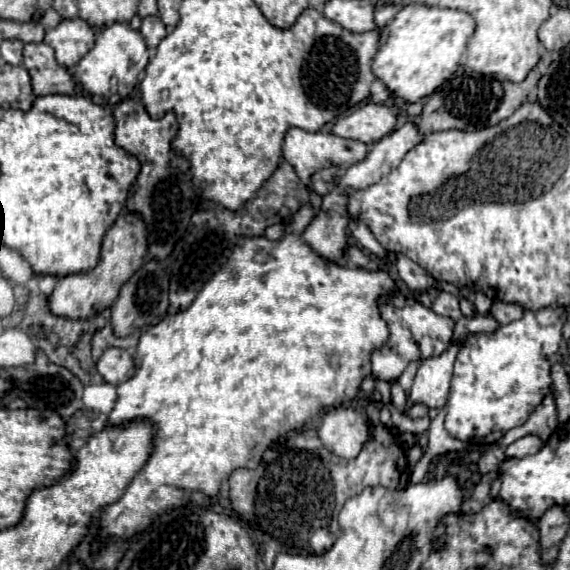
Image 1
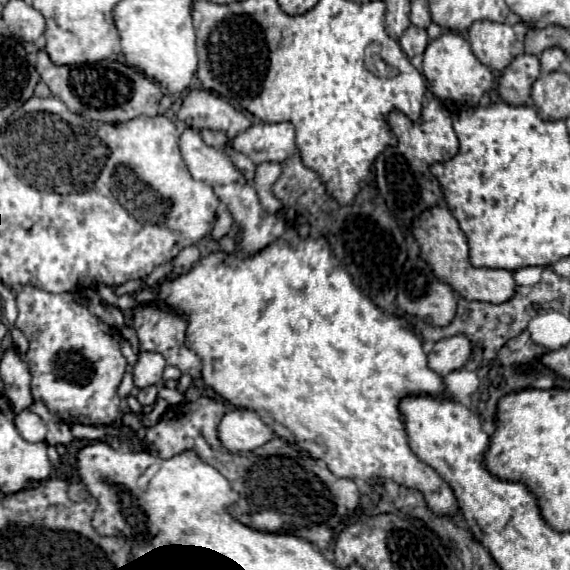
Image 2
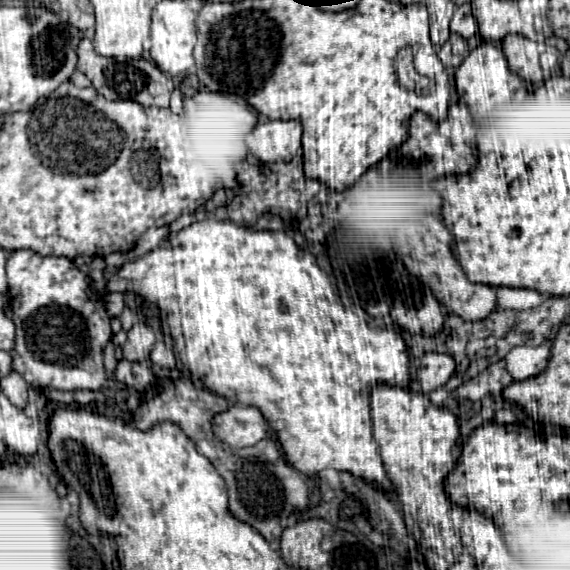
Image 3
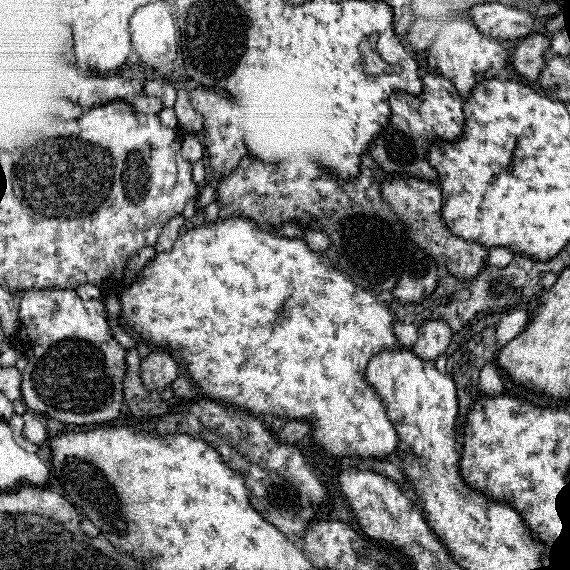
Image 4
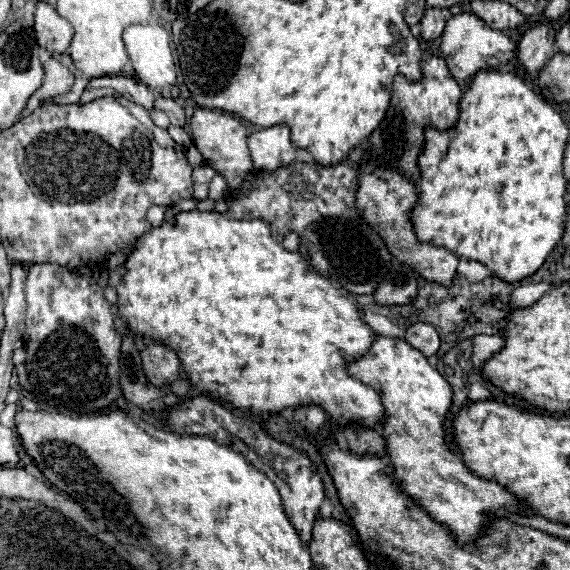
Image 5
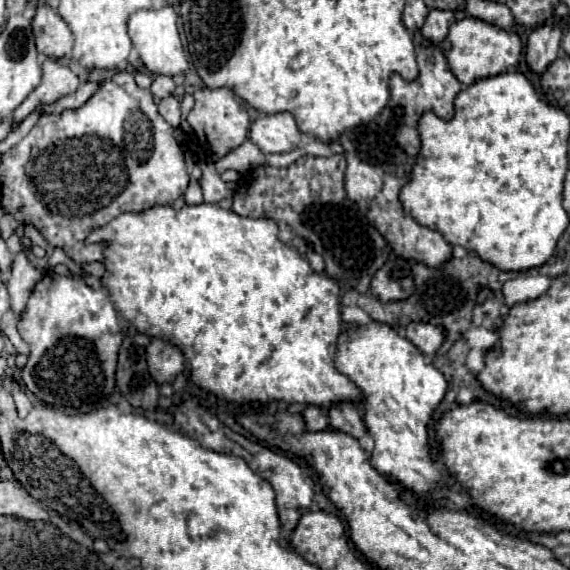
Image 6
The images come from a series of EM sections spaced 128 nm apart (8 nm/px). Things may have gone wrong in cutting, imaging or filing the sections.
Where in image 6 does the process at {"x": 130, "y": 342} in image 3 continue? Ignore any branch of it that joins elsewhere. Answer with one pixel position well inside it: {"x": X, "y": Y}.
{"x": 164, "y": 362}

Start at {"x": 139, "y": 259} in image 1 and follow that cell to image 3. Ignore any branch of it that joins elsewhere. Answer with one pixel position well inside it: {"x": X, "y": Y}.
{"x": 423, "y": 244}

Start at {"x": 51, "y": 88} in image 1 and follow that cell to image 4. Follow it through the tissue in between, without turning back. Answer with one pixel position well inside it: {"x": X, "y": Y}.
{"x": 528, "y": 61}

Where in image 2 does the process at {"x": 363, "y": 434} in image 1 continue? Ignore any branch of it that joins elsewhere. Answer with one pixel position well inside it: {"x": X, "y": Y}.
{"x": 242, "y": 430}

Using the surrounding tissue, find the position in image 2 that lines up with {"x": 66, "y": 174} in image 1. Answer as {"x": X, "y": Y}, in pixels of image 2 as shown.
{"x": 512, "y": 190}

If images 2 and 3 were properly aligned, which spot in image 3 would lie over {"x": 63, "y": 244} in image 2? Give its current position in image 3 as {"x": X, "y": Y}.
{"x": 61, "y": 220}

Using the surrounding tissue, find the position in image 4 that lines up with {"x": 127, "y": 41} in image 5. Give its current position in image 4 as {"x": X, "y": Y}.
{"x": 133, "y": 25}

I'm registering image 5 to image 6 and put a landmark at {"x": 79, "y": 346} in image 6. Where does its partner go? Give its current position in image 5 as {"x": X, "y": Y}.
{"x": 78, "y": 342}

